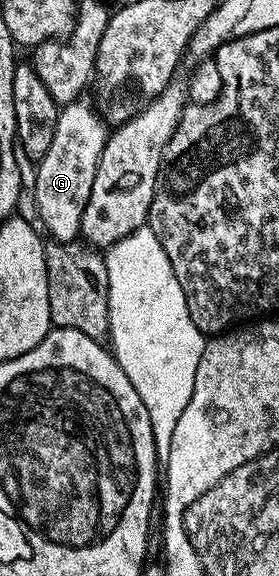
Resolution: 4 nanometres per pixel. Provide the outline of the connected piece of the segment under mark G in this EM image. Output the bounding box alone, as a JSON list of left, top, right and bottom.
[33,100,107,242]

